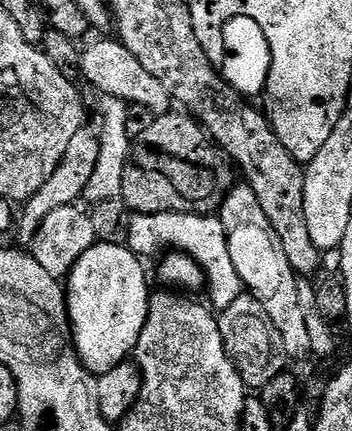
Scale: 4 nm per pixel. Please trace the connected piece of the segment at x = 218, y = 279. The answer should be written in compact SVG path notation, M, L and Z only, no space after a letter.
M137 213L130 219L127 246L141 259L155 258L168 250L190 255L202 267L209 297L207 300L213 310L222 311L230 307L230 303L245 292L242 279L238 279L238 271L234 271L234 263L230 260L230 247L219 216L202 213Z

